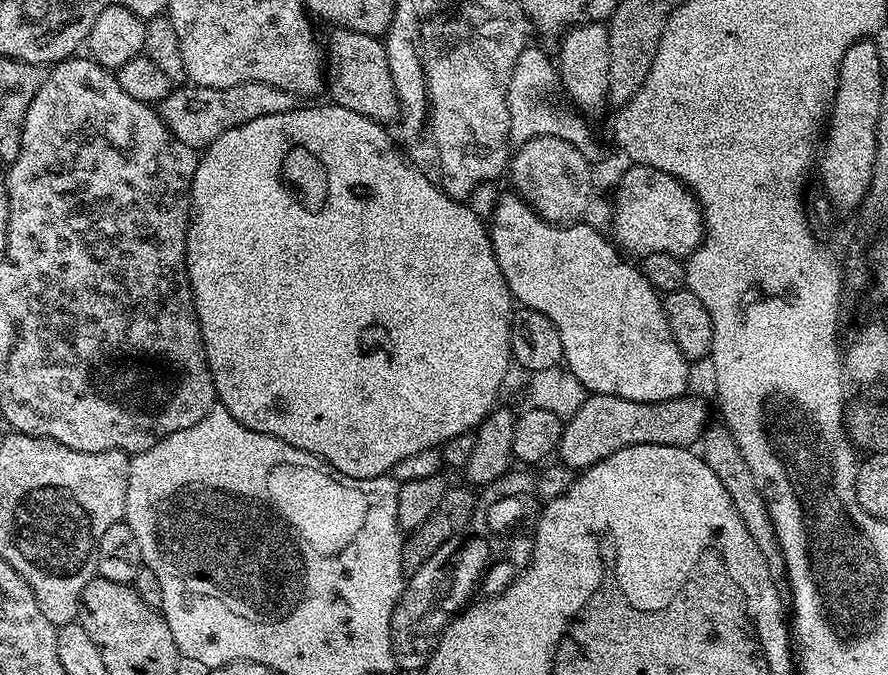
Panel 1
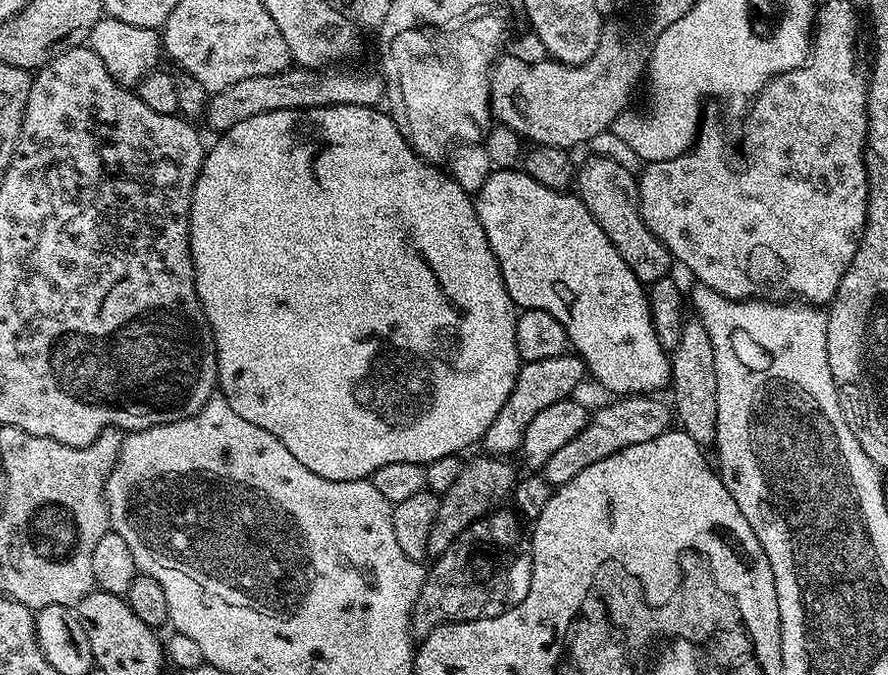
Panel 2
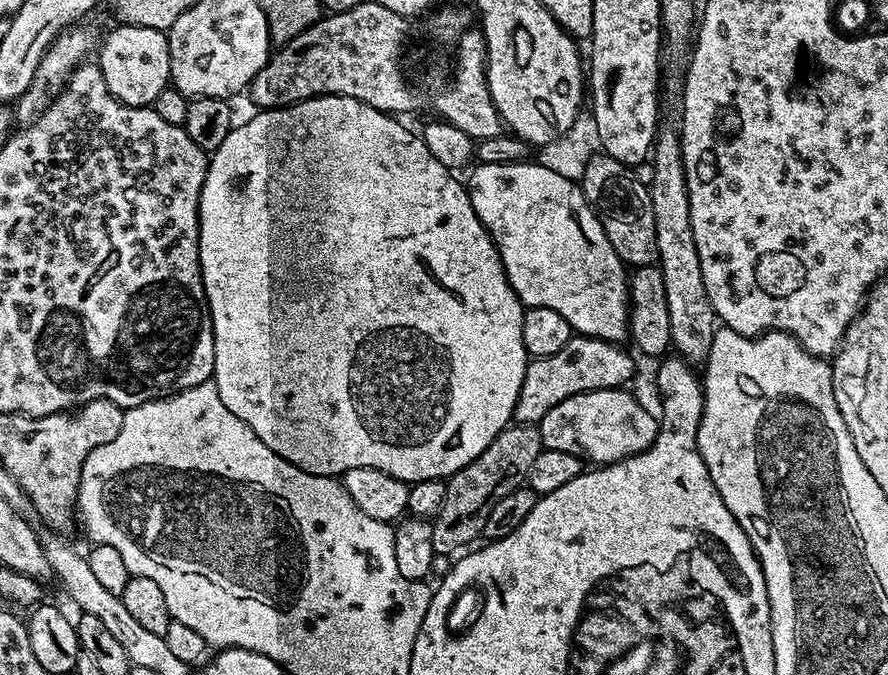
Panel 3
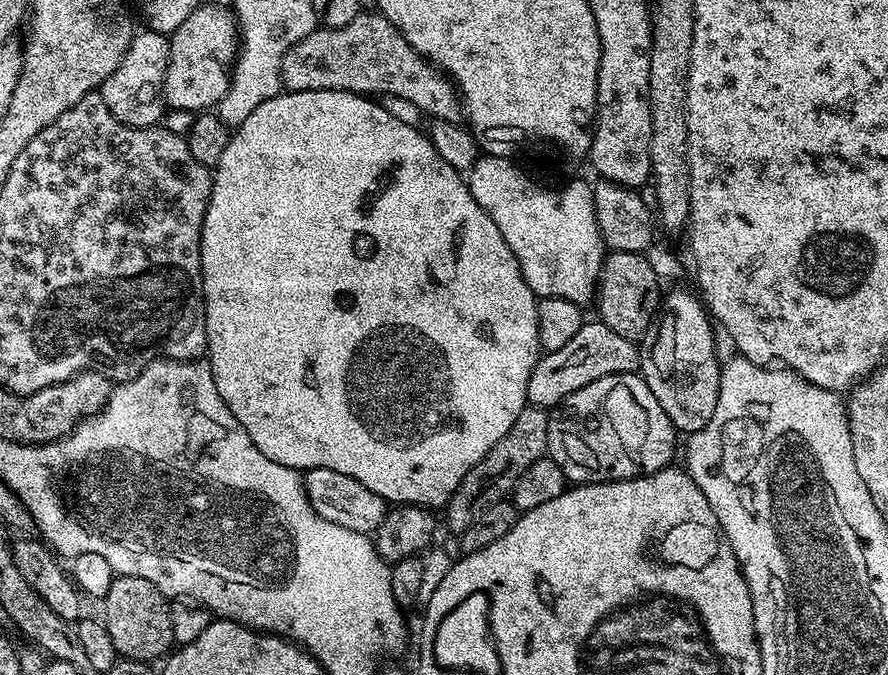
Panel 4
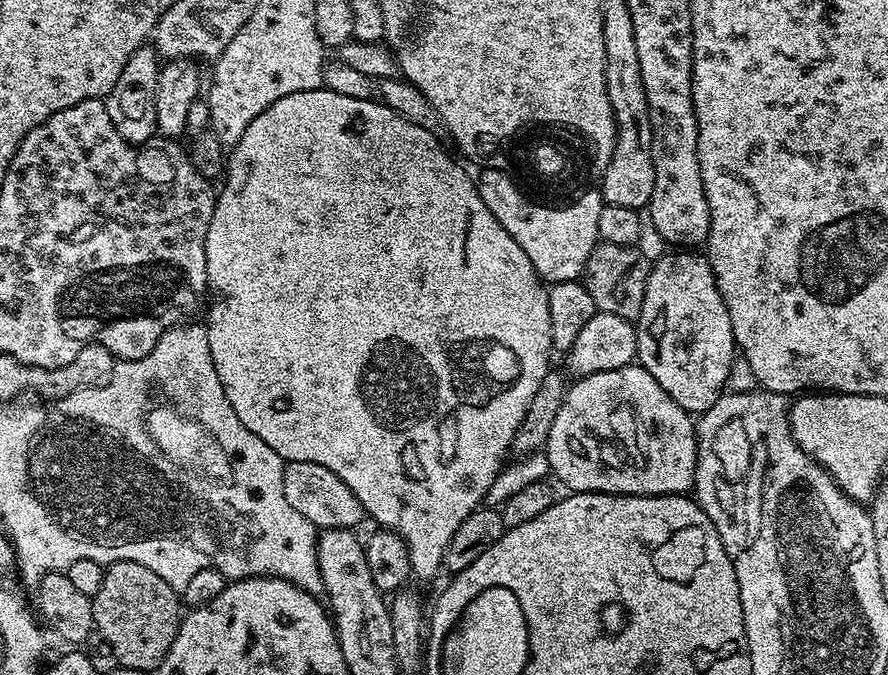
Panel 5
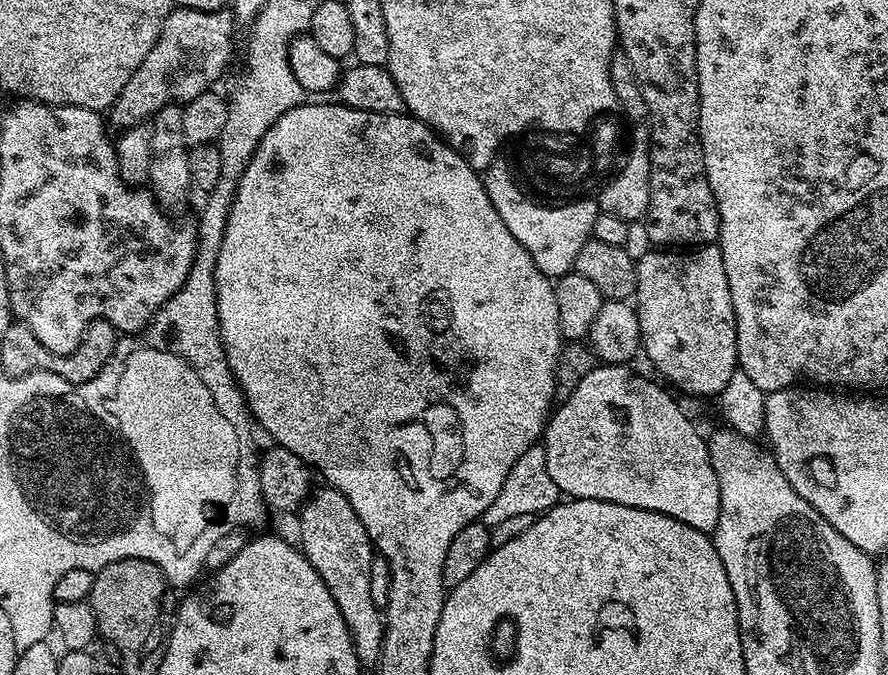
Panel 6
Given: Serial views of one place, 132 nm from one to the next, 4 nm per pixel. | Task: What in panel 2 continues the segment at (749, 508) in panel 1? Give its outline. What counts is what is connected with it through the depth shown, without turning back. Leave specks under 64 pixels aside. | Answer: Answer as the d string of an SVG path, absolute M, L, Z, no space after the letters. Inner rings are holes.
M699 318L685 319L682 338L678 338L678 346L671 349L670 363L670 393L675 419L682 431L694 438L694 442L701 446L711 445L718 426L718 378L714 370L714 342L710 342L710 334Z

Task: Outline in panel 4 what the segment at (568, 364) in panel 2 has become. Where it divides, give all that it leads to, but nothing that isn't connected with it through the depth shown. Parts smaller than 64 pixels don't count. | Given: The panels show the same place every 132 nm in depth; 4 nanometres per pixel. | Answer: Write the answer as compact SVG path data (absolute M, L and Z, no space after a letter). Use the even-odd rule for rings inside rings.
M585 322L582 330L578 330L578 334L574 334L574 338L562 346L562 350L544 352L536 361L528 383L528 404L551 410L574 394L574 390L590 386L590 382L598 382L598 378L614 374L636 372L639 366L640 349L633 341L622 338L622 334L614 334L614 330L605 324Z

